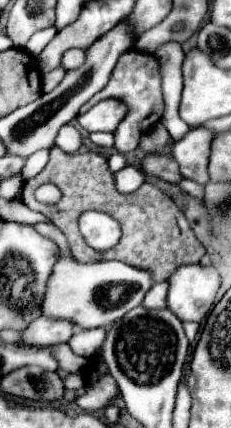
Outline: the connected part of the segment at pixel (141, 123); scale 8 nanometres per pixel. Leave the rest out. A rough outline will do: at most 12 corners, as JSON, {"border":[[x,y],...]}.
{"border":[[125,51],[103,99],[121,99],[129,113],[115,131],[119,153],[135,151],[163,115],[155,55]]}

